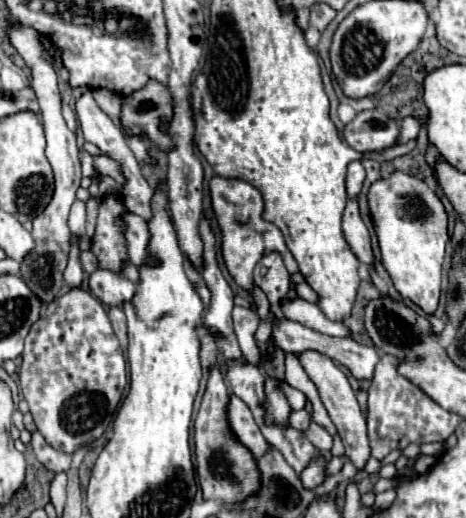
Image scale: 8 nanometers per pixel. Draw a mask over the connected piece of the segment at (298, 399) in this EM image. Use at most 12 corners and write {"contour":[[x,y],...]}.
{"contour":[[286,382],[280,389],[286,394],[294,410],[304,408],[307,398],[301,391]]}

